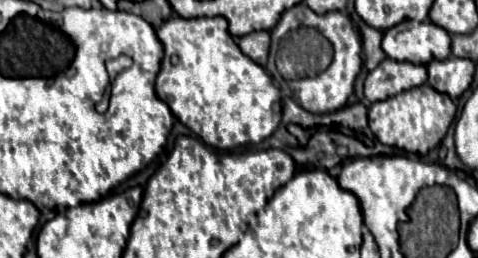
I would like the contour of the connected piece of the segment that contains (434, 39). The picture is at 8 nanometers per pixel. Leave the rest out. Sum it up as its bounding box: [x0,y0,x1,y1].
[383,19,451,65]

